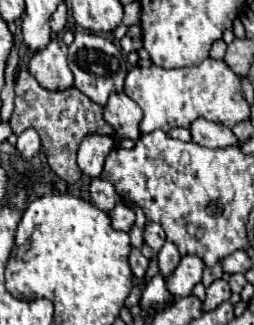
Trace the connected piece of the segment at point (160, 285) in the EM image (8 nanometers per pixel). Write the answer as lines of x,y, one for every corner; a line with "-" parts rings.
154,275
146,289
142,291
140,297
140,307
142,309
150,309
152,305
170,305
174,301
174,297
170,295
170,291
166,291
166,281
162,275

